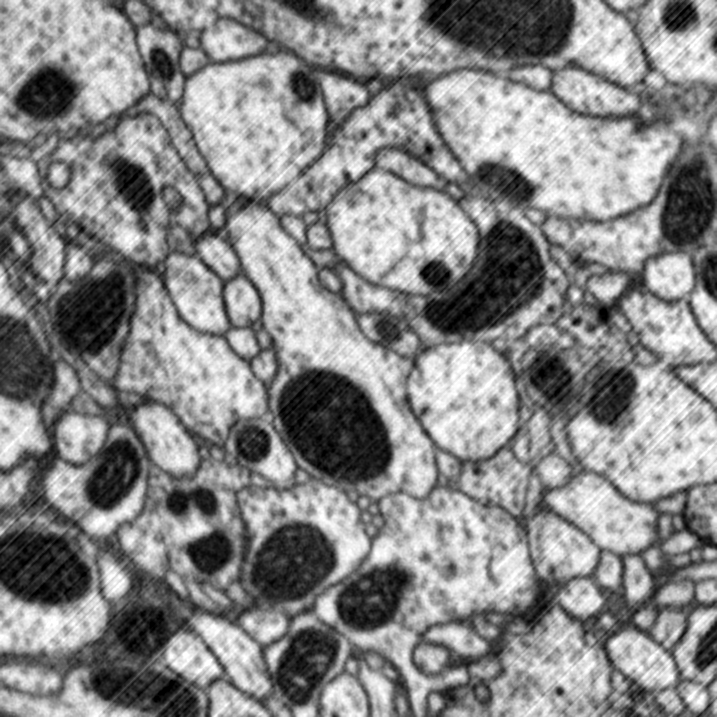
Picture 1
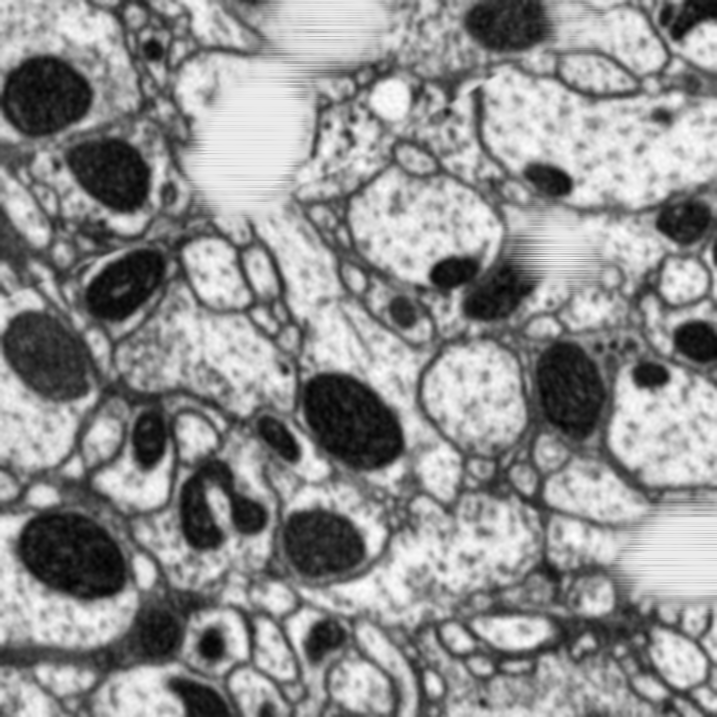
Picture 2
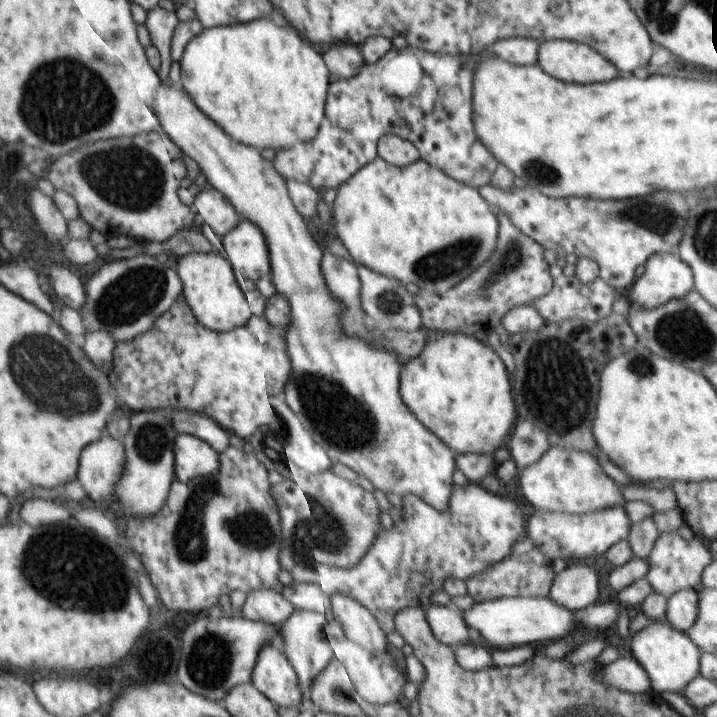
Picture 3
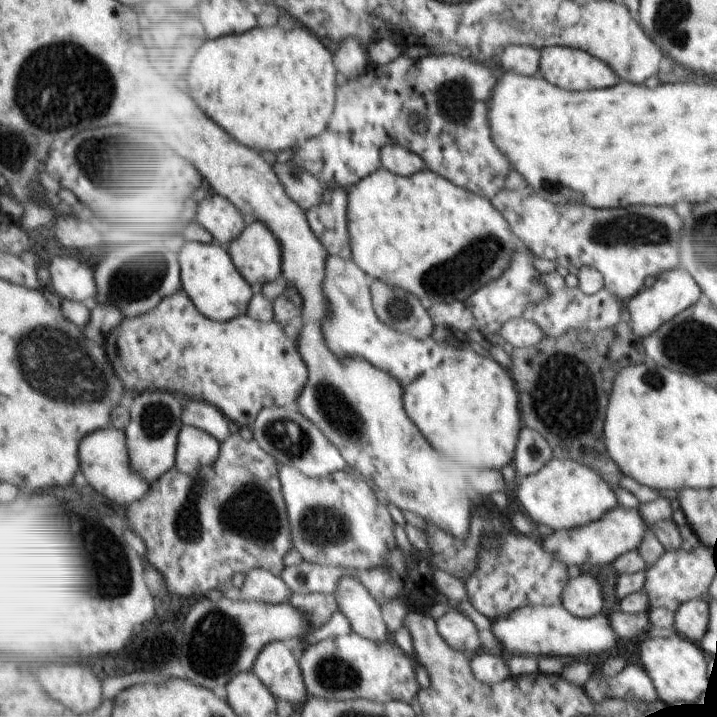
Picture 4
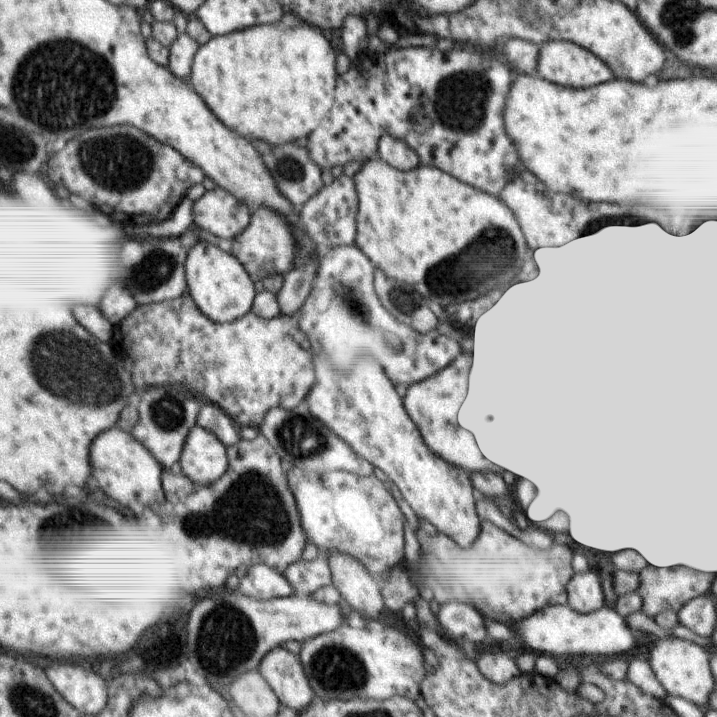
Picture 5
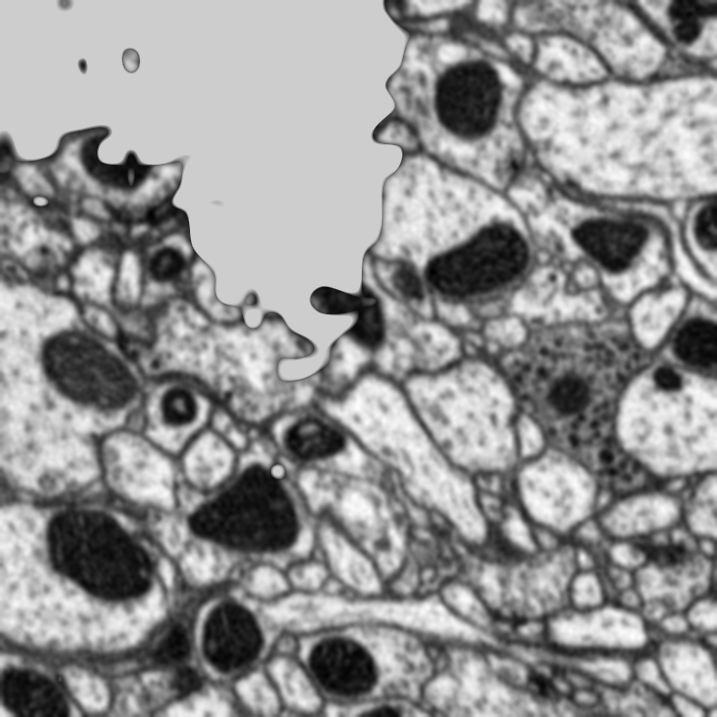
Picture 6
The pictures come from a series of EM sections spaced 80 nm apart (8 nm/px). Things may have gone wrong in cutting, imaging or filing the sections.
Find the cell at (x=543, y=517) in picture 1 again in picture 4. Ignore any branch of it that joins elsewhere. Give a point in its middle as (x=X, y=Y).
(x=621, y=531)

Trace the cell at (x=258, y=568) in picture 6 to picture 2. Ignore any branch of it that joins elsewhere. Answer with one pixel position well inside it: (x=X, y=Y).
(x=275, y=597)

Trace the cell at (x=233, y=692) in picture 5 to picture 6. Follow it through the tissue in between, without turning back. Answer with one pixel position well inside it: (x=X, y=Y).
(x=254, y=690)

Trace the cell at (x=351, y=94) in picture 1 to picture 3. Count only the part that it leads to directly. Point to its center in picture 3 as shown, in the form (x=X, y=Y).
(x=344, y=62)

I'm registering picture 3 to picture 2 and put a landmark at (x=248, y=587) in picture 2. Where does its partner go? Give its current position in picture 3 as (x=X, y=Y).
(x=241, y=605)

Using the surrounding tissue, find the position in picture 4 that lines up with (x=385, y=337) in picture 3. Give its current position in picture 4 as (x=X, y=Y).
(x=390, y=349)

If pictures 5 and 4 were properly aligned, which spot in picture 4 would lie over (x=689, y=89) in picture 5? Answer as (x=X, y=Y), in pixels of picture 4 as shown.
(x=689, y=89)

